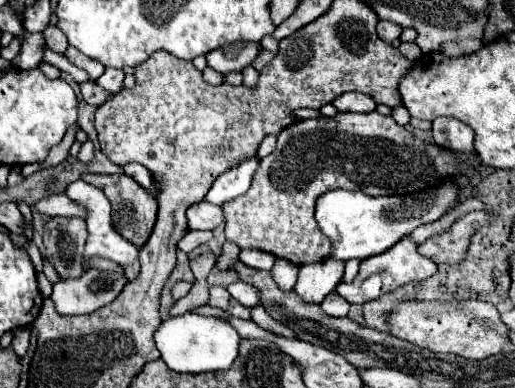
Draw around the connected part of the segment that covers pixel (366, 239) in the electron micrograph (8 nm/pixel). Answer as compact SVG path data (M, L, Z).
M454 181L440 183L434 189L422 191L420 195L406 197L370 197L362 191L328 191L316 201L316 221L320 231L330 239L330 257L338 261L368 259L388 251L402 237L410 235L422 223L440 219L458 197L458 185Z

